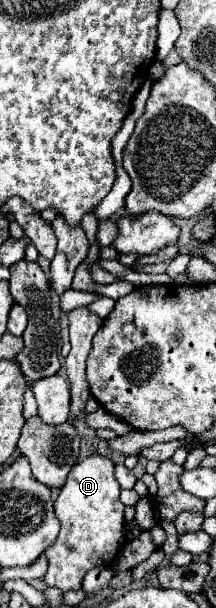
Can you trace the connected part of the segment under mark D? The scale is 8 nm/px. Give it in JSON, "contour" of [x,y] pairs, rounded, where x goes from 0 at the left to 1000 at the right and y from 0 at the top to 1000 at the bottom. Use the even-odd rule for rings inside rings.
{"contour":[[[417,750],[361,760],[278,803],[278,816],[250,826],[250,845],[278,855],[278,882],[259,895],[204,908],[222,938],[194,954],[213,964],[278,967],[287,974],[361,970],[407,938],[454,931],[519,934],[593,891],[574,829],[556,826],[556,799],[528,786],[519,757]]]}

